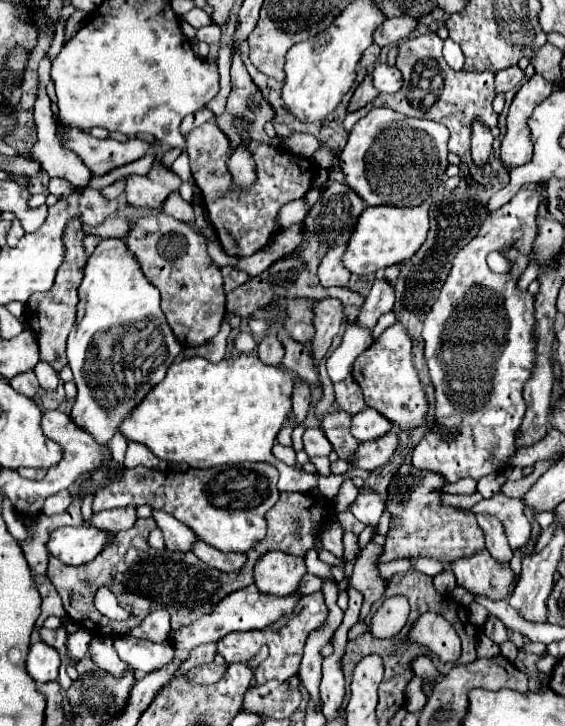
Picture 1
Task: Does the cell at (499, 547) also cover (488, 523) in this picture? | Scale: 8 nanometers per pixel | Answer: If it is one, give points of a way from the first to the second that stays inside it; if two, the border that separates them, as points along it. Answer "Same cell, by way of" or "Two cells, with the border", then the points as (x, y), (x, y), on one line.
Same cell, by way of (494, 535)

